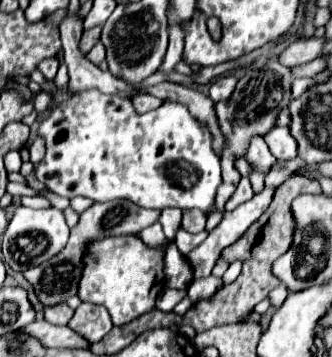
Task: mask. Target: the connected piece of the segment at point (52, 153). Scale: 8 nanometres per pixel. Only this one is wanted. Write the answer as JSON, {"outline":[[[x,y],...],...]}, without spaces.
{"outline":[[[81,91],[55,105],[39,123],[37,135],[45,139],[45,157],[35,167],[35,179],[49,191],[73,199],[89,197],[91,201],[129,199],[145,209],[201,209],[209,211],[221,185],[219,155],[213,151],[211,131],[197,121],[181,103],[165,101],[159,109],[139,115],[131,99],[105,95],[101,91]]]}

